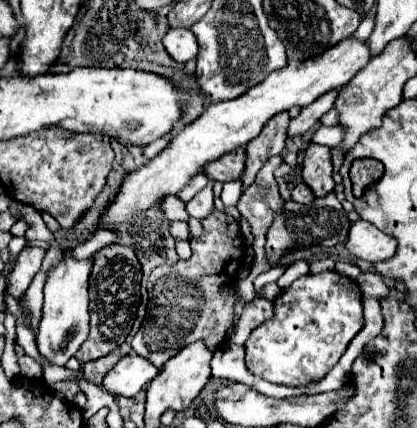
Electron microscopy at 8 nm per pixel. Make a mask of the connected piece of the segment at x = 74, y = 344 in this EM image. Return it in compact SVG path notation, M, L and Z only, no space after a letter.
M64 255L64 259L50 271L44 285L44 309L36 333L36 347L40 357L52 365L66 365L70 357L80 349L88 337L88 275L90 259L76 261Z

